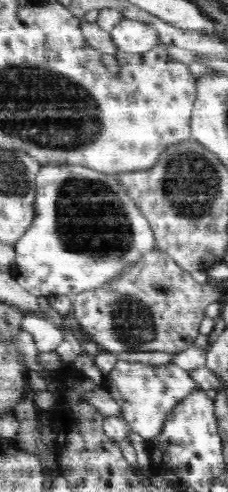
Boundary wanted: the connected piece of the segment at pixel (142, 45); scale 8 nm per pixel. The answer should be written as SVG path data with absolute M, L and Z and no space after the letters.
M123 19L110 30L113 44L124 54L144 54L159 45L158 32L147 22Z

